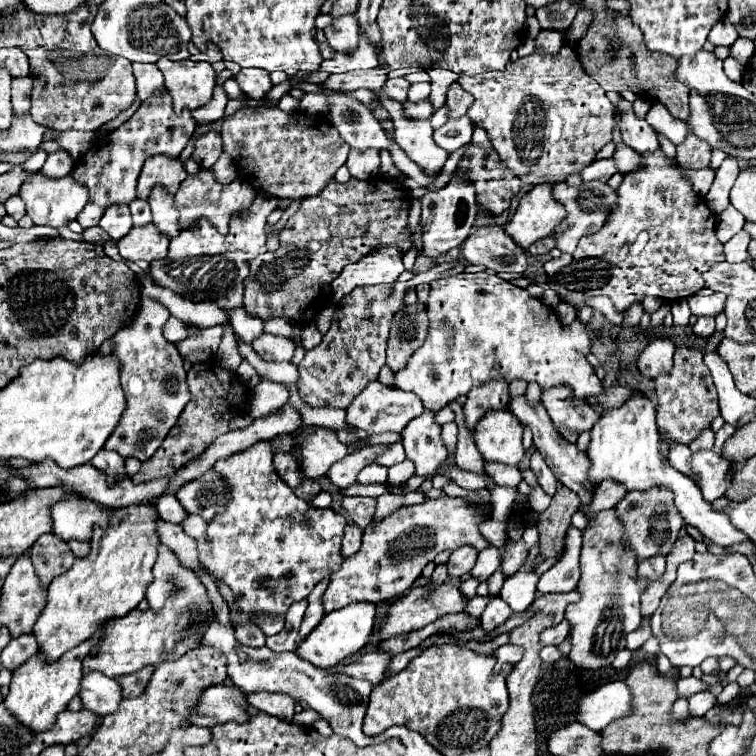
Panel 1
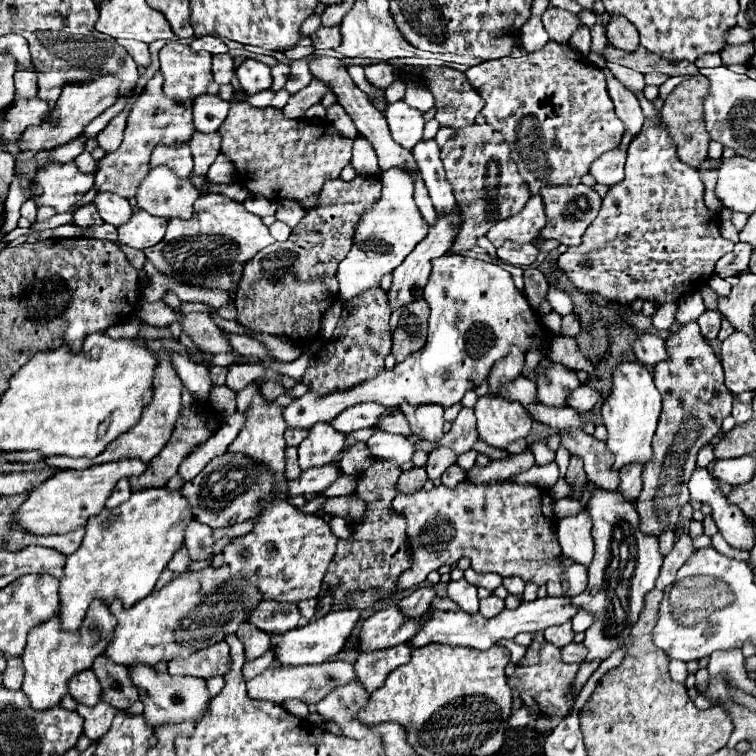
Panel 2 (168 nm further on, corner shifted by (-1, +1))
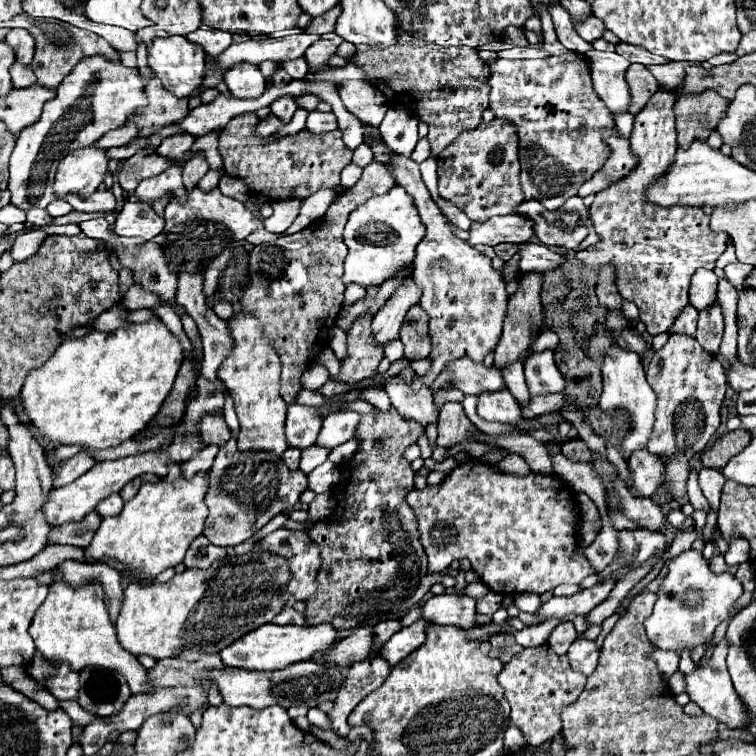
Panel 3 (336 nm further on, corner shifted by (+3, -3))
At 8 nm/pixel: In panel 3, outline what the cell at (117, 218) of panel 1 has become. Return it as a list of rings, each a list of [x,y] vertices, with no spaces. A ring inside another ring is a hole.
[[[97,190],[89,196],[67,196],[65,198],[73,210],[81,210],[81,212],[97,212],[97,210],[113,210],[117,208],[117,200],[113,196],[111,190]]]

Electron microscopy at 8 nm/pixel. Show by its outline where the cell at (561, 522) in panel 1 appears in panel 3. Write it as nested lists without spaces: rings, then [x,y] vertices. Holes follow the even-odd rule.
[[[581,438],[575,440],[567,440],[561,444],[561,452],[575,462],[589,462],[591,460],[591,450],[587,448],[587,444]]]

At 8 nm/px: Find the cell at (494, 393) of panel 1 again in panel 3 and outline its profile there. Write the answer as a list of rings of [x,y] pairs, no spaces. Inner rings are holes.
[[[525,274],[519,278],[519,288],[517,292],[509,298],[507,306],[507,316],[505,316],[505,326],[503,334],[499,338],[499,344],[495,348],[495,366],[505,368],[507,364],[515,362],[531,344],[531,338],[539,334],[543,326],[543,308],[541,308],[541,284],[543,284],[543,274]]]

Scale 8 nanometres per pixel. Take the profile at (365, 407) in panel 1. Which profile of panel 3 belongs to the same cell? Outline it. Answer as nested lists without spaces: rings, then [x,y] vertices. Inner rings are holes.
[[[331,412],[323,418],[323,428],[317,438],[317,446],[333,450],[343,442],[351,440],[355,428],[359,424],[357,412]]]

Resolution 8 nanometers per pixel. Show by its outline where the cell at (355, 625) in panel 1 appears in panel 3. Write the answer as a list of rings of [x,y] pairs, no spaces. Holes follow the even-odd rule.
[[[263,624],[261,628],[255,628],[253,632],[241,636],[235,644],[229,644],[229,648],[221,650],[219,656],[225,666],[233,668],[245,668],[245,670],[281,670],[289,664],[309,660],[315,652],[327,650],[333,646],[337,638],[337,632],[329,624],[321,626],[277,626],[277,624]]]

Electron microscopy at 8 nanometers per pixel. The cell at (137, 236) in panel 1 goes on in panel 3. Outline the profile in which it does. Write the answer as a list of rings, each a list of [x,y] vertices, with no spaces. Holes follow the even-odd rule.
[[[125,202],[121,212],[117,214],[113,230],[119,236],[139,236],[143,240],[151,240],[163,230],[163,226],[165,220],[159,218],[149,204]]]

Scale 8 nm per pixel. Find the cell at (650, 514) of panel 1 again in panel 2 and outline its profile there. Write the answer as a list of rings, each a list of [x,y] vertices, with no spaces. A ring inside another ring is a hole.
[[[697,322],[681,326],[669,336],[669,360],[657,364],[653,380],[663,394],[663,410],[653,438],[653,458],[643,468],[643,490],[635,500],[639,528],[647,536],[661,536],[665,528],[677,528],[679,512],[689,502],[687,482],[695,468],[695,458],[721,428],[721,420],[731,414],[733,394],[725,386],[723,368],[713,348],[701,336]]]

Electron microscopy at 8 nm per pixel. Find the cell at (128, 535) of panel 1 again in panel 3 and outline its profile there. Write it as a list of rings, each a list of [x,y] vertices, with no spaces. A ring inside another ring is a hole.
[[[199,472],[193,478],[181,476],[175,482],[145,482],[137,496],[125,502],[119,516],[103,518],[91,546],[85,548],[85,556],[89,562],[99,562],[101,558],[111,556],[133,572],[141,572],[141,576],[133,576],[131,580],[151,580],[165,568],[177,566],[183,562],[189,544],[203,534],[203,524],[209,514],[205,506],[207,488],[209,472]]]

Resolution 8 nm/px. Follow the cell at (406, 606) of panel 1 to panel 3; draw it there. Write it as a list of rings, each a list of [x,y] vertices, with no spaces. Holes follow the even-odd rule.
[[[355,628],[351,636],[339,640],[329,652],[315,652],[313,660],[319,664],[351,666],[377,654],[379,652],[373,648],[373,628]]]

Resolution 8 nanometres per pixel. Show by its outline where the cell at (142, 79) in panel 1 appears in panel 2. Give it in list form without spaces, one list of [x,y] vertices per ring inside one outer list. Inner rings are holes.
[[[119,40],[119,44],[131,54],[131,58],[133,58],[139,66],[147,68],[147,66],[151,64],[151,52],[149,52],[149,48],[147,48],[145,44],[135,42],[135,40]]]

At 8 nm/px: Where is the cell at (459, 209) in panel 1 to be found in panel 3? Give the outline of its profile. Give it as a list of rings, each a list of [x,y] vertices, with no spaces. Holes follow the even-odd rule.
[[[409,280],[409,284],[405,284],[405,288],[397,290],[397,296],[393,296],[393,300],[389,300],[389,304],[385,304],[385,308],[381,308],[381,312],[377,312],[377,316],[373,318],[373,340],[379,346],[387,346],[389,342],[399,338],[399,328],[403,324],[403,318],[407,314],[407,310],[419,302],[421,290],[415,286],[413,280]]]

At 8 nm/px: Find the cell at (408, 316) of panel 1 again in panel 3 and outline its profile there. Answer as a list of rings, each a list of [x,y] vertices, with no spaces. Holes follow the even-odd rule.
[[[419,304],[411,306],[405,316],[405,322],[401,326],[401,342],[405,344],[407,360],[421,360],[427,358],[431,352],[429,316],[423,312]]]

